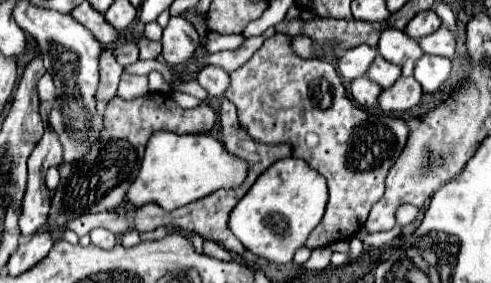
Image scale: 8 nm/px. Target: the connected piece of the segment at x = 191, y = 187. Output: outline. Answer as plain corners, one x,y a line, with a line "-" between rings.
154,132
146,144
144,160
138,176
130,184
126,198
132,206
154,202
164,210
176,210
198,198
212,194
218,188
240,186
246,178
248,166
244,160
226,152
222,142
210,134
190,134
180,136
174,132

